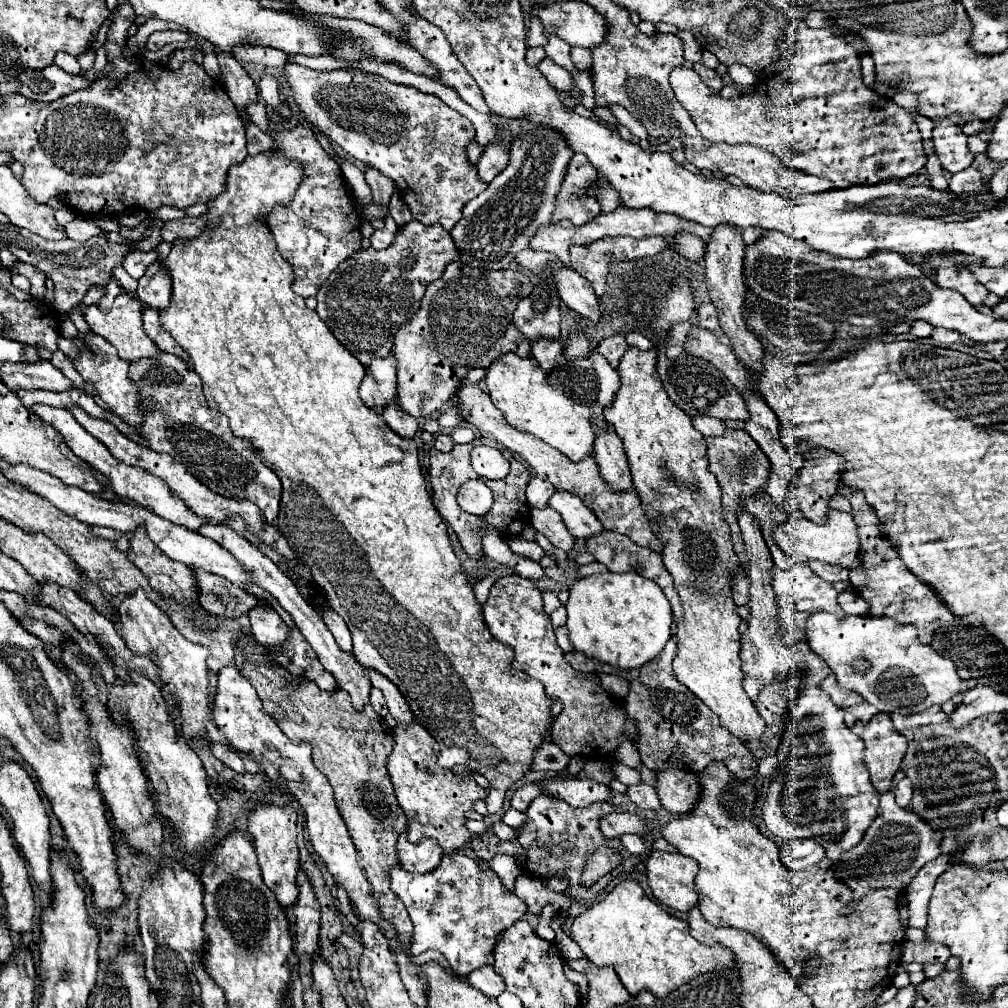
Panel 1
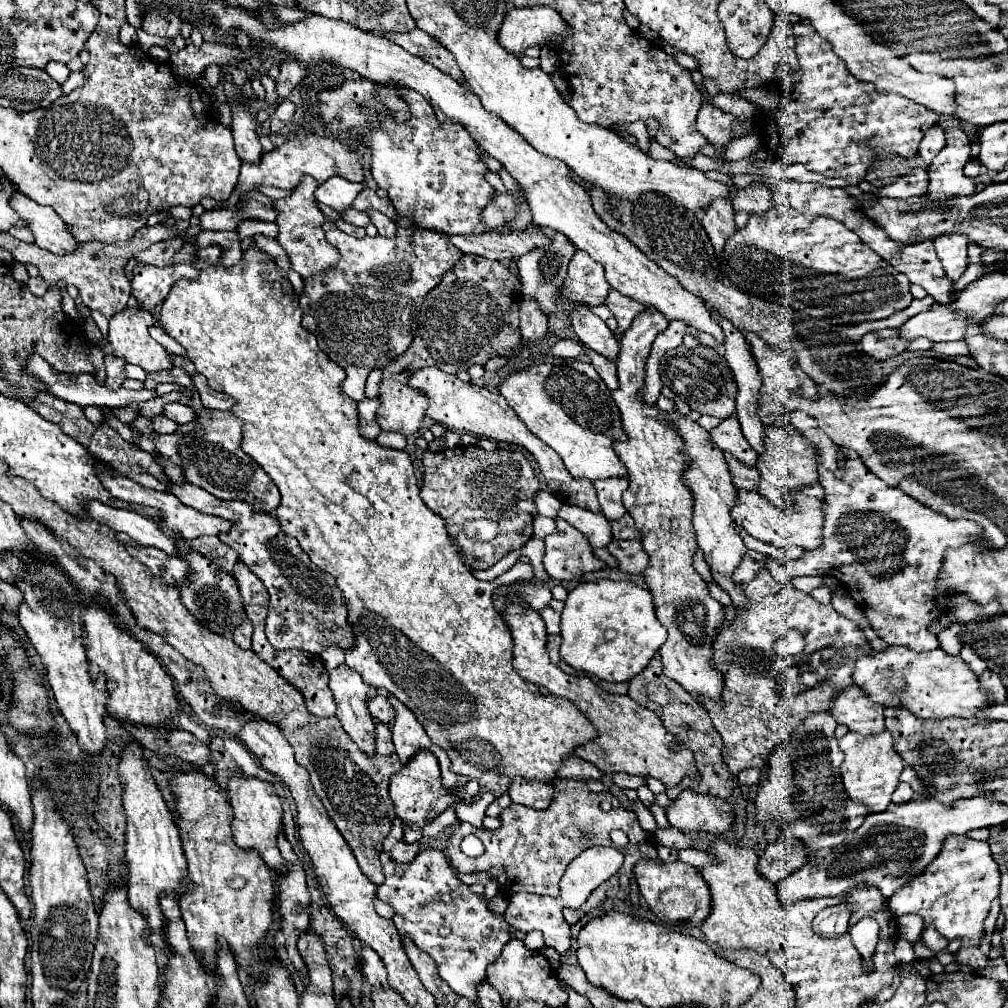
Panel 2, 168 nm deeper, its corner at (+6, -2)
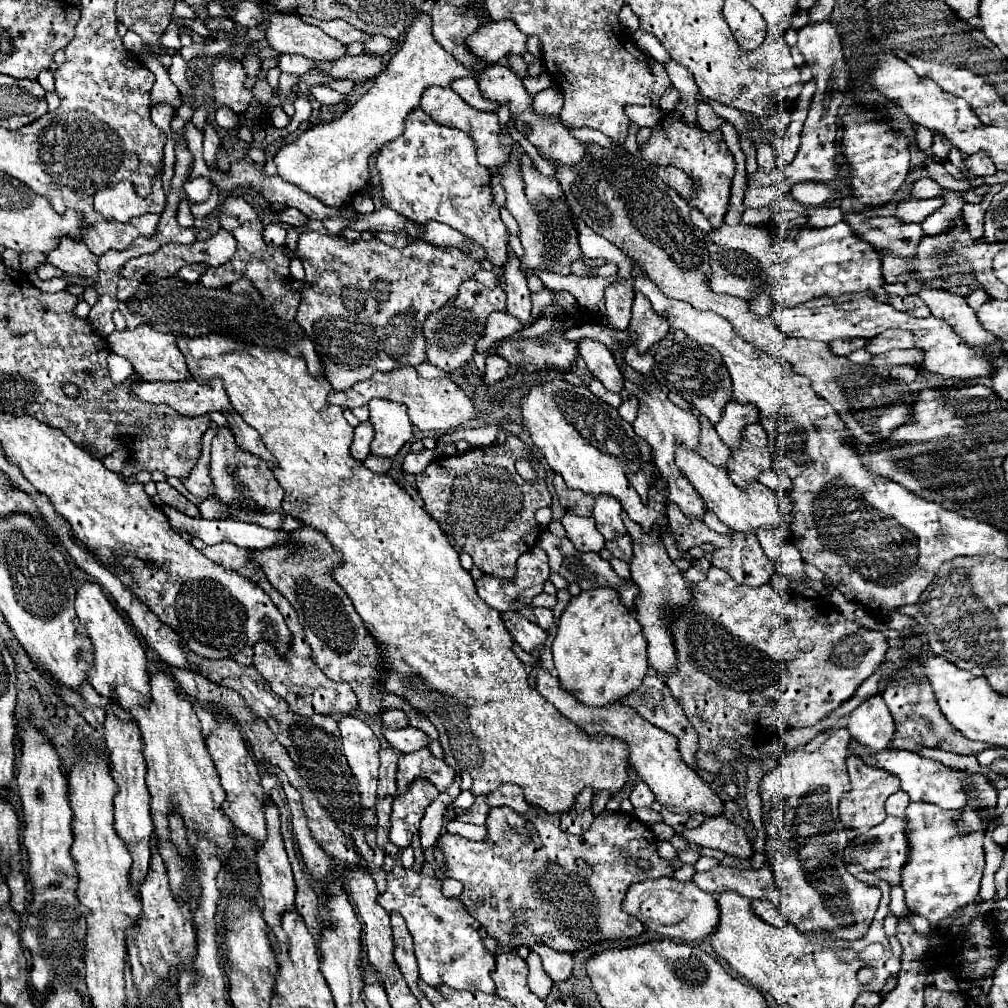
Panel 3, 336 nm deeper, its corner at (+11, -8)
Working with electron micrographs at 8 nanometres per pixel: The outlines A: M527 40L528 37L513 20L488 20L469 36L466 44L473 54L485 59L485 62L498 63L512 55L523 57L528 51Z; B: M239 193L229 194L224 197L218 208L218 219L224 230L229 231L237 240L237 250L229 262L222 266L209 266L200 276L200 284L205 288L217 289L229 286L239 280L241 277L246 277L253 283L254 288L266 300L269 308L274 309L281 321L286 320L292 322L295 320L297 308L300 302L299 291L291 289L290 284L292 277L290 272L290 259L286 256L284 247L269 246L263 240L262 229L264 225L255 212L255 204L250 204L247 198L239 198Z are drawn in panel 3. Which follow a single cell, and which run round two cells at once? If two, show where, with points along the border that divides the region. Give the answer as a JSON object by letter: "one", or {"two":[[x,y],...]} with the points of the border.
{"A":"one","B":"one"}

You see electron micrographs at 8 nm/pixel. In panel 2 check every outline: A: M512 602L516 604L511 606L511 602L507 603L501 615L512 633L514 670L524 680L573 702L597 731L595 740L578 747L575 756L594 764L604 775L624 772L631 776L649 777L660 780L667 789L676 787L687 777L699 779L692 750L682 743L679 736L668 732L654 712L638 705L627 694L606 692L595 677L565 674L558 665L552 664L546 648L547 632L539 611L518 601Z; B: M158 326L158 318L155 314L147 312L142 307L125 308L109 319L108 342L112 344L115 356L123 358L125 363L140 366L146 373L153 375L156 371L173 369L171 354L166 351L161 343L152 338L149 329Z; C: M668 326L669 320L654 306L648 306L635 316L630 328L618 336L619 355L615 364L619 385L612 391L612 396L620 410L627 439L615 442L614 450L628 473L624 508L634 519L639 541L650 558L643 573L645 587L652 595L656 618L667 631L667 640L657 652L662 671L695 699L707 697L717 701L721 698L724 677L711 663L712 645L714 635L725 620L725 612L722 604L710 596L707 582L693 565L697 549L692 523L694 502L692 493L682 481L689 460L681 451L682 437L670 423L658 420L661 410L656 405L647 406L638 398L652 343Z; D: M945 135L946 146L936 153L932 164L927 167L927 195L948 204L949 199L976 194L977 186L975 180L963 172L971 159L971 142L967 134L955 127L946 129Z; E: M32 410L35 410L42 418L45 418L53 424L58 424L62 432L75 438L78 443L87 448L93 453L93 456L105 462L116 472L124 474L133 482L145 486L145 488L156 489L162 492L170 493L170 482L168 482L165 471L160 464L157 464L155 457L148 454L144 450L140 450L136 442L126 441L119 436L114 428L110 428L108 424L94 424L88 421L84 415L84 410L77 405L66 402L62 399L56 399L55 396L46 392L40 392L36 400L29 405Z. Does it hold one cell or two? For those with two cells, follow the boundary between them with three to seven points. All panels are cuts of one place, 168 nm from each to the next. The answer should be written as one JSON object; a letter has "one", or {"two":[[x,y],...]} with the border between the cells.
{"A":"one","B":"one","C":"one","D":"one","E":"one"}

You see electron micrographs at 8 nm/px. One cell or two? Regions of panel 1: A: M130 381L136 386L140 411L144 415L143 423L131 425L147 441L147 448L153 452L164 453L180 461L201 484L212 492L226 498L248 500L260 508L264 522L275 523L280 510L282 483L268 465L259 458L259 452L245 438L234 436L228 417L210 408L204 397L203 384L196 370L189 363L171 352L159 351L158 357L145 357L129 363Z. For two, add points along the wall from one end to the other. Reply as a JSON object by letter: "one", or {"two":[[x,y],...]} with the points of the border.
{"A":"one"}

